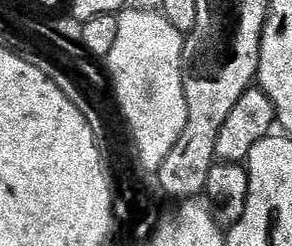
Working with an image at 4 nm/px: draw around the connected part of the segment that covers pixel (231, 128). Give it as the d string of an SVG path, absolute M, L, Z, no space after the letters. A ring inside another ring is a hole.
M251 87L235 103L231 115L227 115L227 123L223 123L223 131L219 131L219 139L215 139L217 152L215 163L208 173L206 198L214 209L217 222L223 227L236 225L246 211L247 195L249 194L249 172L243 166L227 165L221 161L248 162L254 156L263 138L270 136L275 129L275 114L269 96L259 87Z

